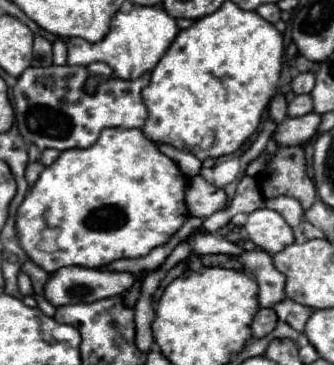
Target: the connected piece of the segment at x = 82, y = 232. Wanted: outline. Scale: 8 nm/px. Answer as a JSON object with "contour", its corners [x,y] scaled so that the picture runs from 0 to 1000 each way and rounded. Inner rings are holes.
{"contour":[[[338,348],[338,353],[308,353],[296,381],[260,403],[260,408],[201,408],[177,425],[177,436],[135,458],[135,468],[117,479],[111,501],[93,512],[93,523],[81,529],[81,540],[69,545],[69,556],[57,562],[51,573],[51,649],[57,649],[57,671],[63,682],[87,699],[87,710],[99,721],[111,721],[123,737],[135,737],[141,748],[165,748],[171,737],[183,732],[201,732],[201,726],[231,726],[231,732],[302,732],[302,726],[320,726],[344,710],[398,710],[398,704],[434,704],[452,682],[476,677],[476,671],[494,671],[530,633],[536,622],[554,611],[554,600],[566,595],[560,584],[560,567],[554,567],[554,479],[536,468],[536,458],[524,452],[524,441],[512,441],[500,425],[488,425],[458,386],[434,381],[428,359],[422,353],[356,353],[356,348]],[[123,638],[147,638],[147,666],[123,671],[135,660],[135,649],[123,649]]]}

